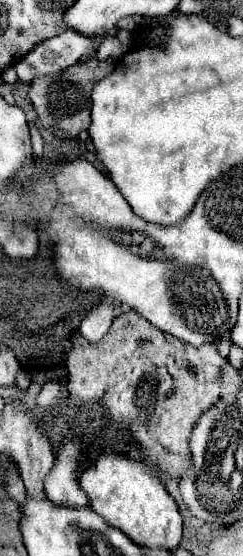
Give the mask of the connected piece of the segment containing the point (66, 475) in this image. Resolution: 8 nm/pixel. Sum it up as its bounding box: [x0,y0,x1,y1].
[45,442,87,508]

